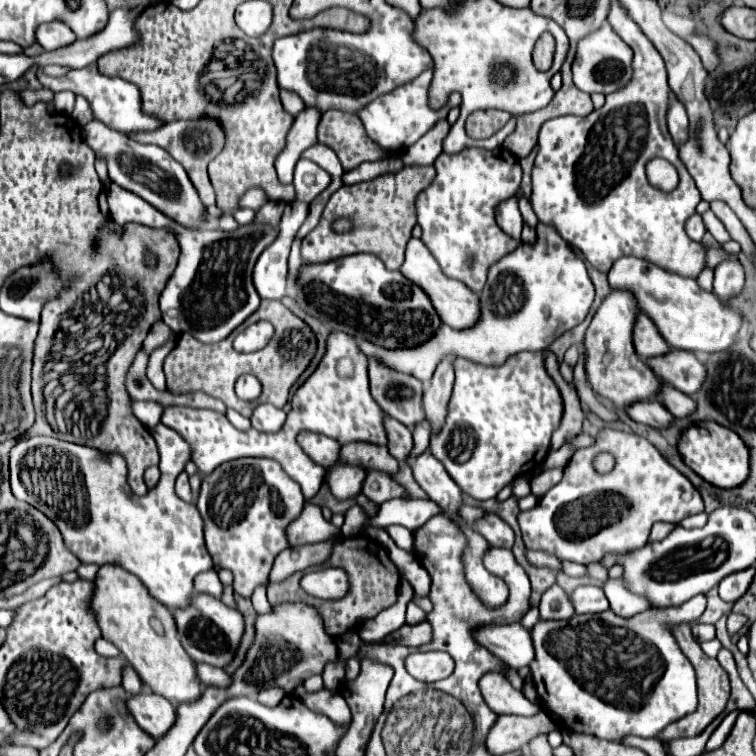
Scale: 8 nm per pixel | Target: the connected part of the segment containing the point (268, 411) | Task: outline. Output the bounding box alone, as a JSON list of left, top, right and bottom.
[252,404,286,432]

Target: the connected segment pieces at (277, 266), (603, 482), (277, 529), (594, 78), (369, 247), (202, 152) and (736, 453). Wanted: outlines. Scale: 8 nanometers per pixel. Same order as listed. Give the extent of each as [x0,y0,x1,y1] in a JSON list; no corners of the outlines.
[[252,202,308,300],[518,428,704,564],[198,458,302,598],[572,24,632,94],[302,166,434,270],[128,118,224,206],[678,422,748,488]]

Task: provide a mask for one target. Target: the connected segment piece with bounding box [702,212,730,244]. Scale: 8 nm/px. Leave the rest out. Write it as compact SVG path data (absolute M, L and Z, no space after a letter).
M704 212L702 214L702 220L704 220L704 226L706 226L706 230L720 242L720 244L724 244L724 242L728 242L730 240L730 234L728 234L728 230L724 228L724 224L714 216L714 212Z

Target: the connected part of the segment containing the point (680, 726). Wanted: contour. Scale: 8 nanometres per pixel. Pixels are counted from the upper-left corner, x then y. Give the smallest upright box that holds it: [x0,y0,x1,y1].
[656,624,730,742]

